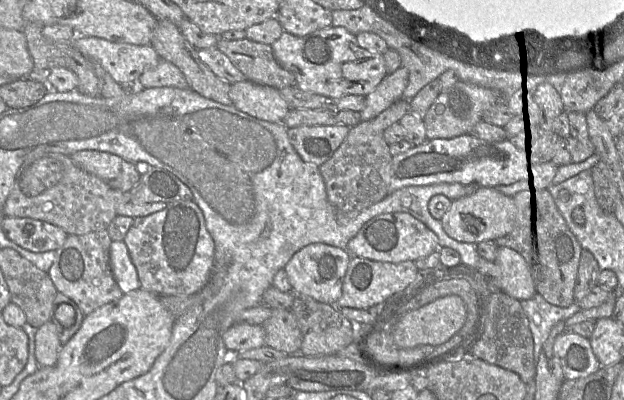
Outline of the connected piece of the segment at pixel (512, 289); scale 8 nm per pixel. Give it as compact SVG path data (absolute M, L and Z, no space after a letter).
M498 247L495 263L501 271L500 290L502 292L517 300L530 299L537 293L531 271L520 253L509 247Z

